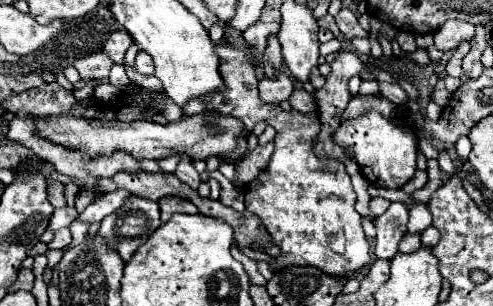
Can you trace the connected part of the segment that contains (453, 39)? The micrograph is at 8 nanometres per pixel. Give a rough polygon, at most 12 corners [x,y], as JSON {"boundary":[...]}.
{"boundary":[[447,20],[435,34],[435,48],[455,50],[471,42],[475,26]]}

